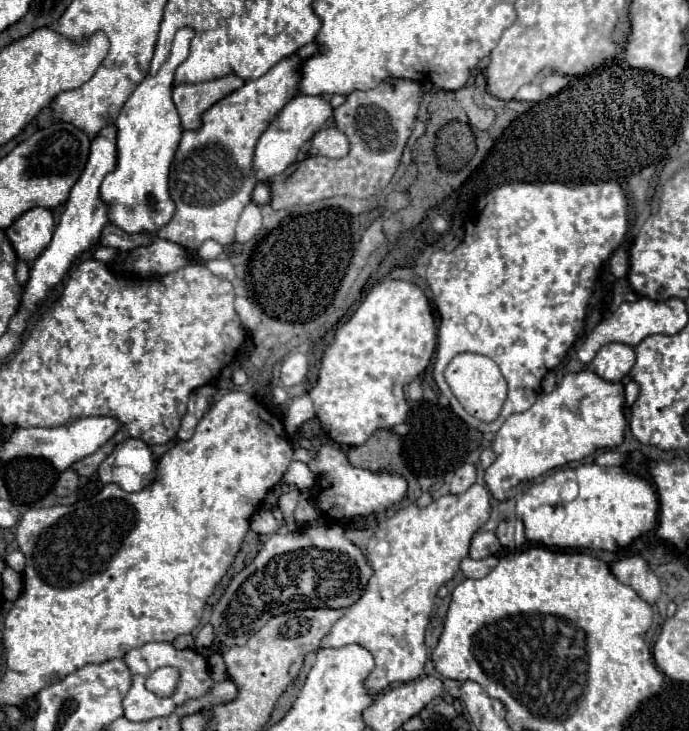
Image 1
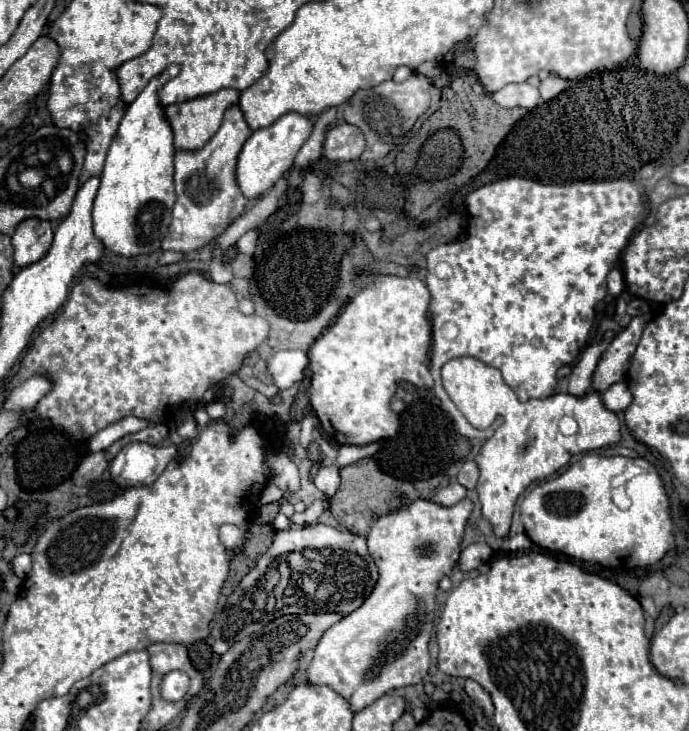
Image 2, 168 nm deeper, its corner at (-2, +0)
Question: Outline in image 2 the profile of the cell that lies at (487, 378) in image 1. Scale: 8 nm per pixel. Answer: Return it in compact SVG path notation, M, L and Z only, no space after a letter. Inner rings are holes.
M475 357L451 359L441 369L441 377L445 391L474 427L487 428L497 415L505 417L505 425L493 433L493 437L481 447L475 459L481 471L477 481L481 513L491 521L497 537L505 537L509 533L517 497L533 481L553 475L577 453L615 445L621 439L621 425L617 415L603 405L601 393L595 389L587 391L583 397L571 393L555 393L545 399L529 399L519 403L515 393L505 385L501 371L485 365ZM575 430L577 433L571 435Z

